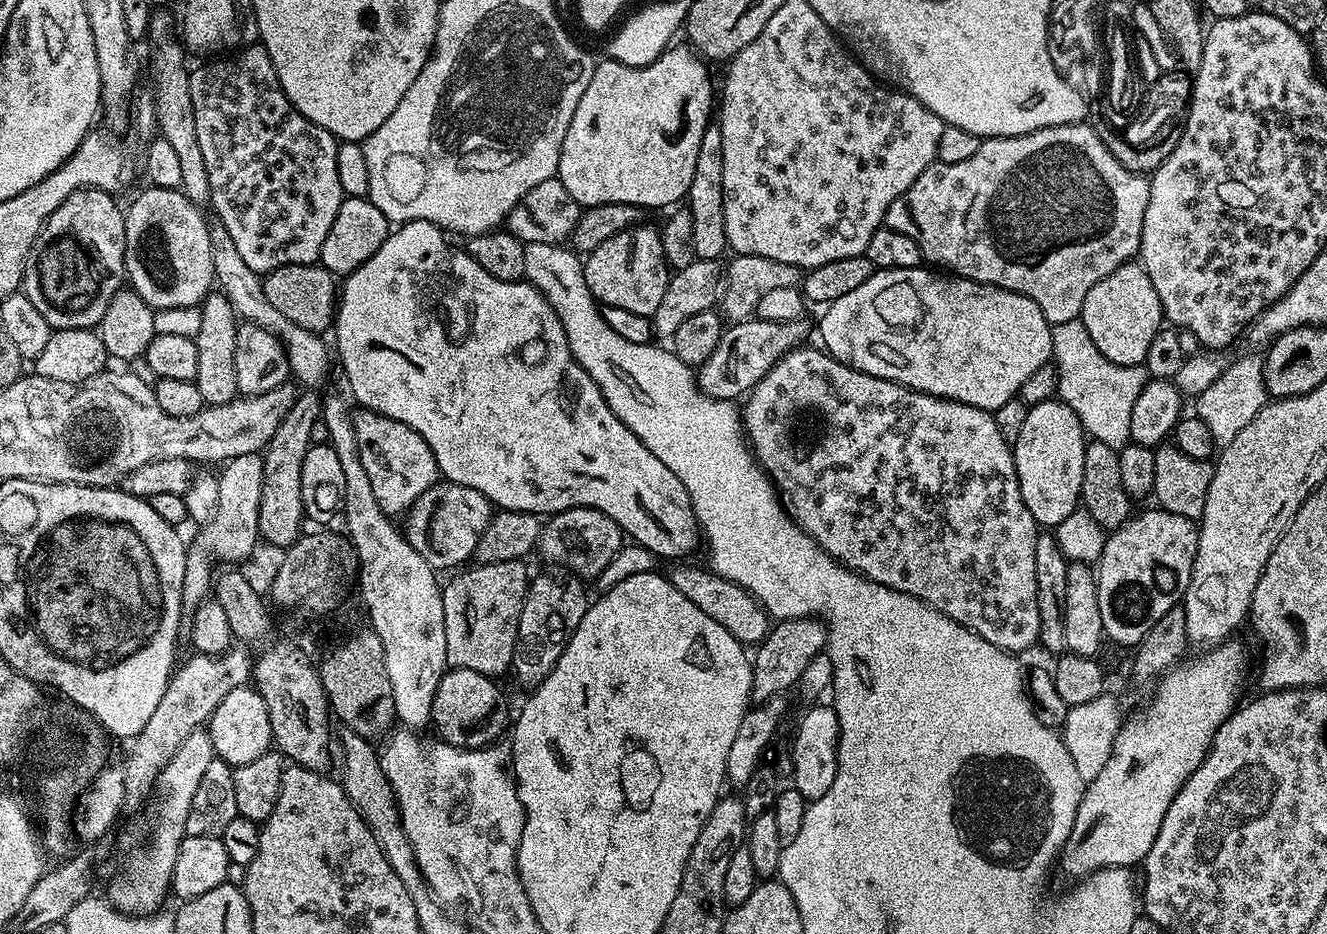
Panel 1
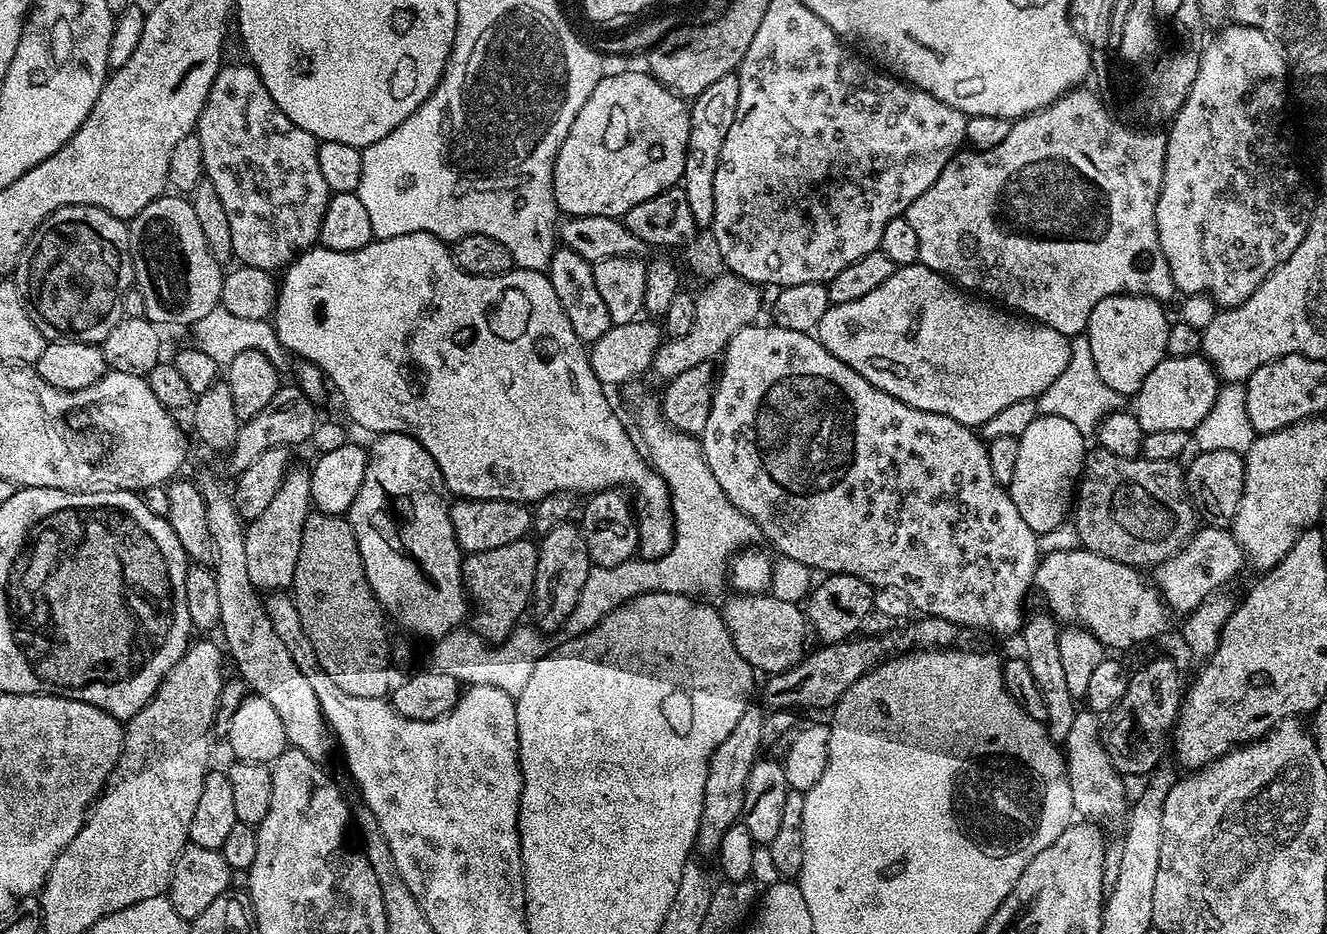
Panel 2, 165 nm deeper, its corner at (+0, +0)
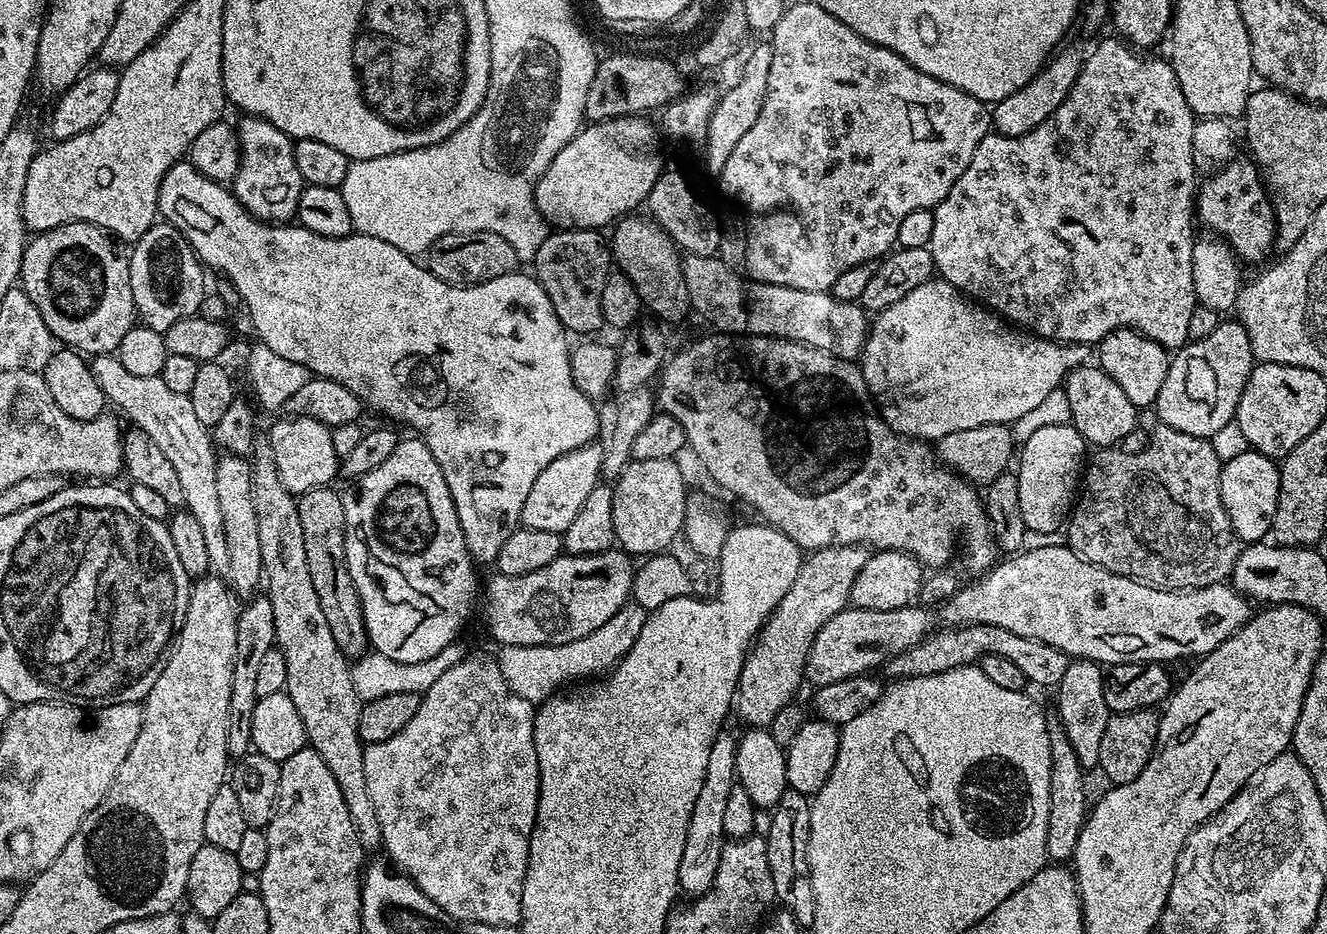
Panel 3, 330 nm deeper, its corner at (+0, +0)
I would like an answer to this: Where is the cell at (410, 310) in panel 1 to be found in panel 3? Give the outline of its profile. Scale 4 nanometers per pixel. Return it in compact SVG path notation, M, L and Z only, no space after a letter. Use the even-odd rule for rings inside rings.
M187 162L174 165L160 183L159 215L185 236L202 265L209 269L217 268L222 274L220 276L237 288L243 307L248 307L248 316L256 331L255 339L259 343L290 362L308 367L313 377L333 380L346 386L346 390L358 397L365 409L373 408L378 415L397 420L392 421L397 425L409 424L416 431L413 433L424 441L430 454L434 454L434 462L442 466L442 478L446 478L446 486L450 486L450 498L454 498L454 506L458 510L458 522L466 538L466 550L477 565L495 565L502 534L513 531L520 524L522 506L526 502L526 494L530 494L530 486L534 486L534 478L538 478L538 474L542 474L542 470L546 470L554 458L562 458L562 454L578 450L597 439L593 401L582 394L578 386L574 386L574 376L570 374L569 333L559 321L546 290L535 275L527 272L527 276L523 270L517 270L502 274L502 278L490 278L490 282L481 284L447 284L423 263L398 250L398 246L382 242L382 238L359 234L346 238L322 238L299 226L268 224L265 220L256 220L237 202L225 185L198 174L198 170L194 170L194 166Z

